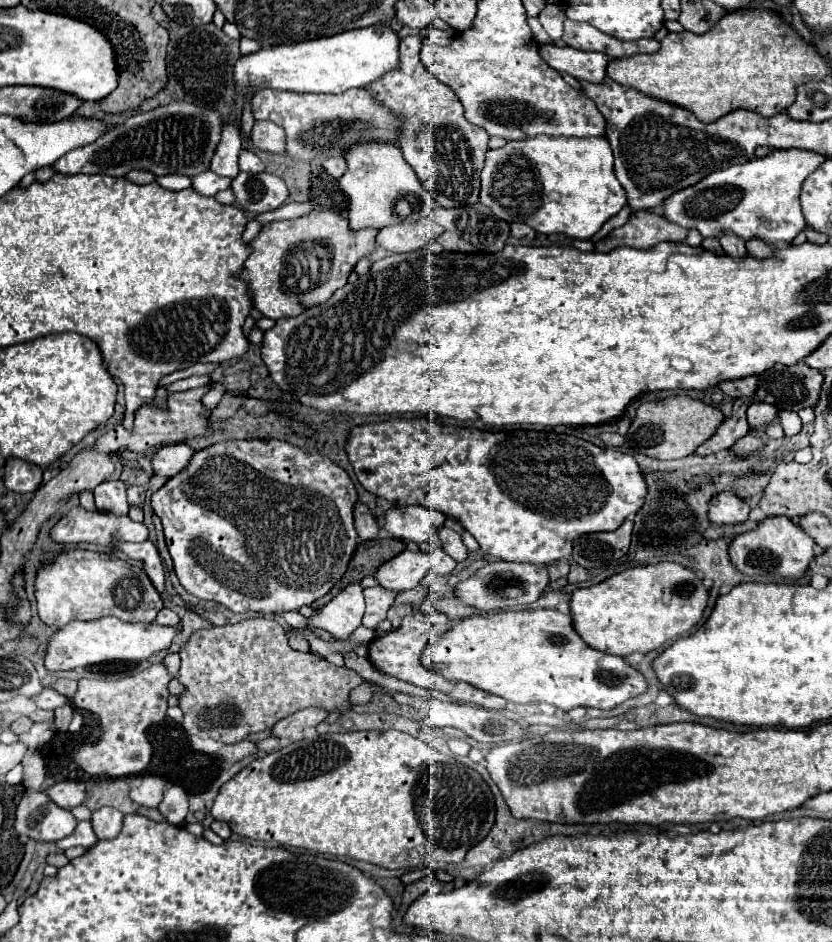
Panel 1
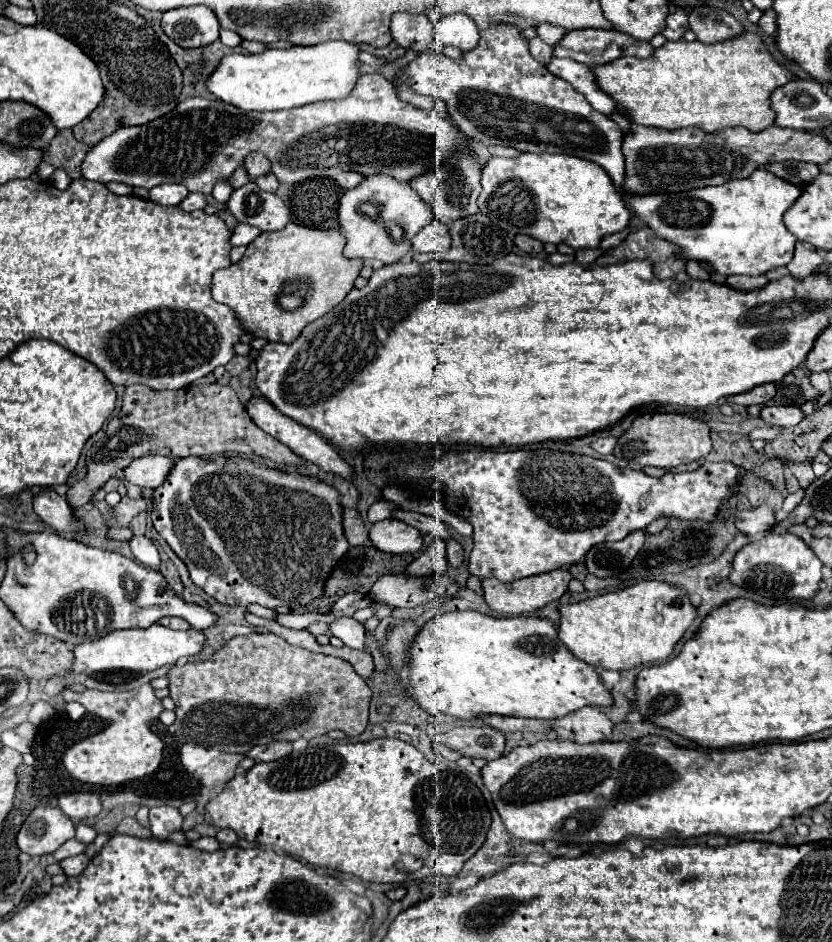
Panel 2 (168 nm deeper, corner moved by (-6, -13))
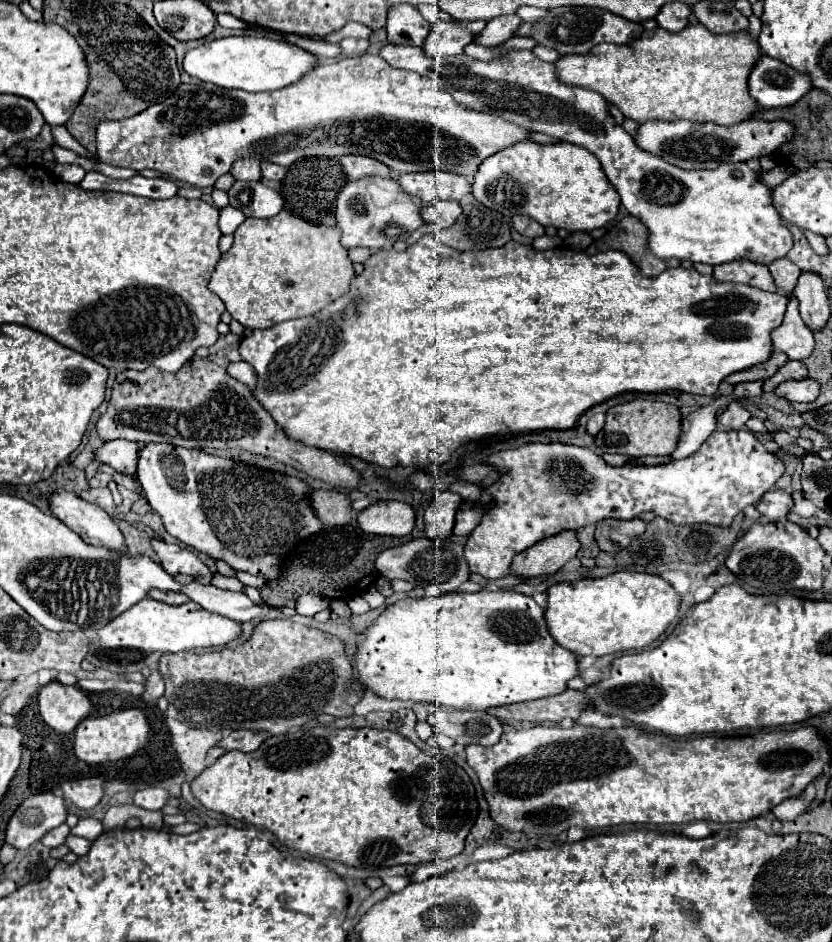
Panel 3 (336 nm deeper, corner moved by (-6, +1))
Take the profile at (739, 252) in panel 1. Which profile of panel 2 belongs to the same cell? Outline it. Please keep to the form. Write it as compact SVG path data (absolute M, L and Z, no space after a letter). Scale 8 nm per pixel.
M732 275L727 278L727 286L735 288L735 290L755 290L755 288L763 288L767 284L765 275L760 276L745 276Z

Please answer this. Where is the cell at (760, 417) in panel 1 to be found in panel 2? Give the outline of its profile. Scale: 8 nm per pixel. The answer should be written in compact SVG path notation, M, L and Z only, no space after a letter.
M763 406L761 408L761 420L771 428L775 426L791 428L799 424L803 418L805 414L801 412L801 408L795 408L795 406Z

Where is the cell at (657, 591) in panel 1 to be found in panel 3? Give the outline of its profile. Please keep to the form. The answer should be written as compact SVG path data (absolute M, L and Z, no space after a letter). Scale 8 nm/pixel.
M613 572L603 578L557 582L547 588L545 620L555 642L577 656L643 650L677 616L681 596L663 578L645 572Z

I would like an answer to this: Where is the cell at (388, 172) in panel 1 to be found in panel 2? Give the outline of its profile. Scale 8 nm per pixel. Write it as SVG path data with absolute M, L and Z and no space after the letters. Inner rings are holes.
M389 174L383 176L367 176L359 186L353 190L347 190L339 200L339 224L347 238L347 246L343 254L347 258L375 258L385 264L399 262L409 250L411 250L411 238L427 226L435 216L431 214L431 206L419 198L419 194L413 194L409 182L395 182ZM365 202L371 202L379 206L377 216L369 216L361 212L361 206ZM393 228L401 228L401 238L395 240L391 236Z

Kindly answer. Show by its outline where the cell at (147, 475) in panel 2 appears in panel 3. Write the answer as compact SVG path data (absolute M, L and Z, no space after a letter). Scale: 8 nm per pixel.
M109 440L109 442L103 442L101 448L97 448L93 454L95 454L97 462L107 464L107 466L115 468L117 472L135 474L135 470L137 470L137 452L139 452L137 442Z

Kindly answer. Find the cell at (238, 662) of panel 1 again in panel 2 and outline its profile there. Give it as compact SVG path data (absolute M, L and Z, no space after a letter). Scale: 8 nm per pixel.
M251 632L247 636L235 636L231 638L221 650L215 652L215 660L195 660L195 662L187 662L187 664L179 664L173 666L169 672L169 692L171 692L171 700L175 702L175 714L177 714L177 722L175 722L175 736L179 742L193 742L199 744L203 748L215 748L221 752L231 752L231 754L245 754L247 750L251 750L251 746L257 744L269 744L271 740L311 740L315 736L327 734L329 730L343 730L347 736L357 736L365 730L365 726L369 724L367 716L369 716L369 702L371 702L371 690L365 684L365 680L353 670L353 666L341 658L335 656L327 656L327 654L317 654L317 652L309 652L297 646L291 646L287 640L275 636L275 634L261 634L261 632Z

